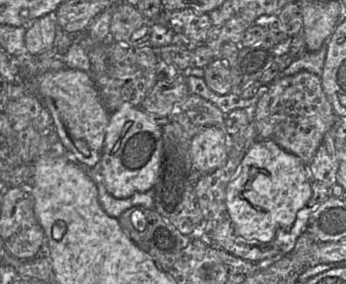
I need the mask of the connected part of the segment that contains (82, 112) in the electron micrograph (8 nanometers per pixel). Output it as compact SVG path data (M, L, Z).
M64 68L37 78L37 98L50 113L59 141L75 160L94 167L101 159L110 113L105 109L92 77L84 71Z

